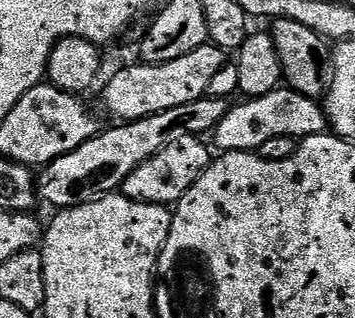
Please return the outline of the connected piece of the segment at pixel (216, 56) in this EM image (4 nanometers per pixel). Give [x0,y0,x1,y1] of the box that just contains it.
[102,42,228,122]

